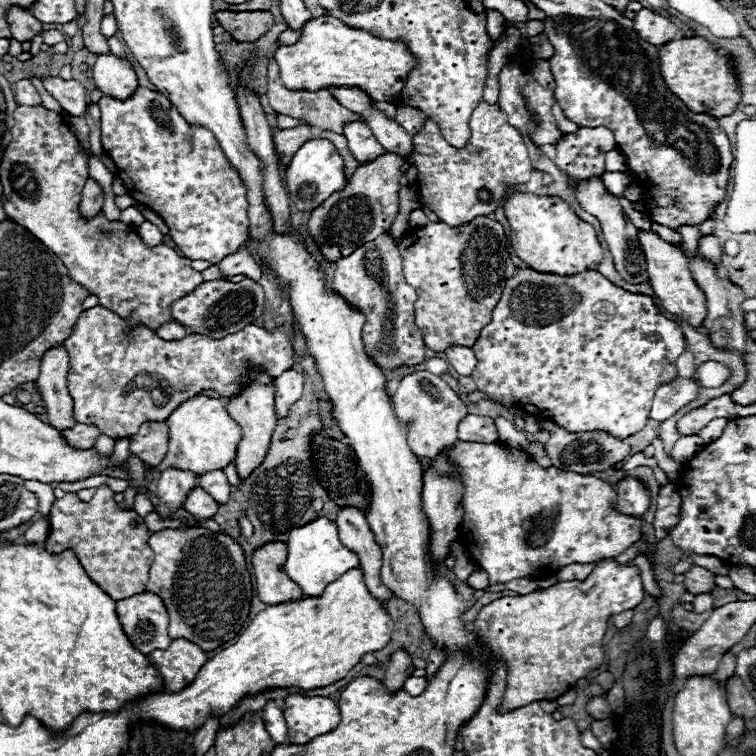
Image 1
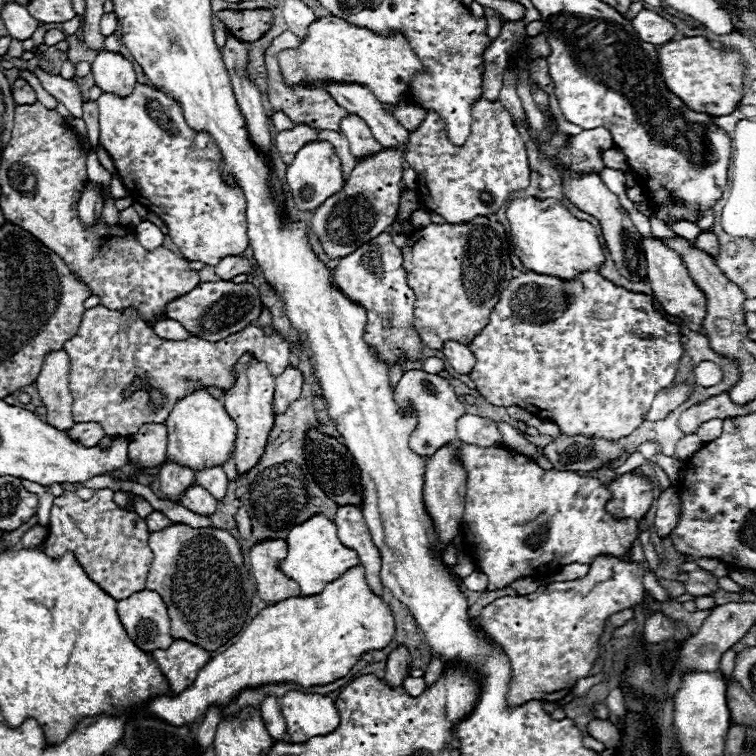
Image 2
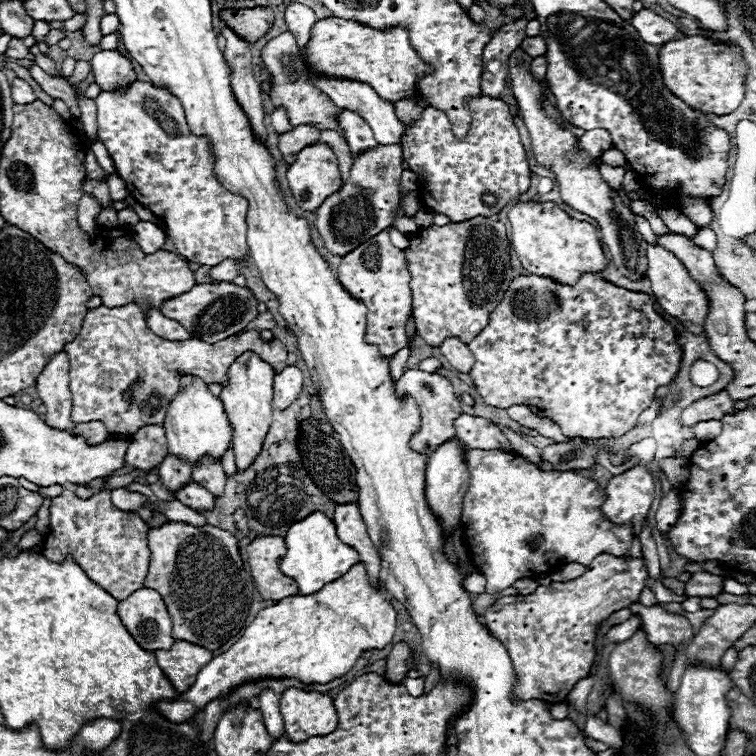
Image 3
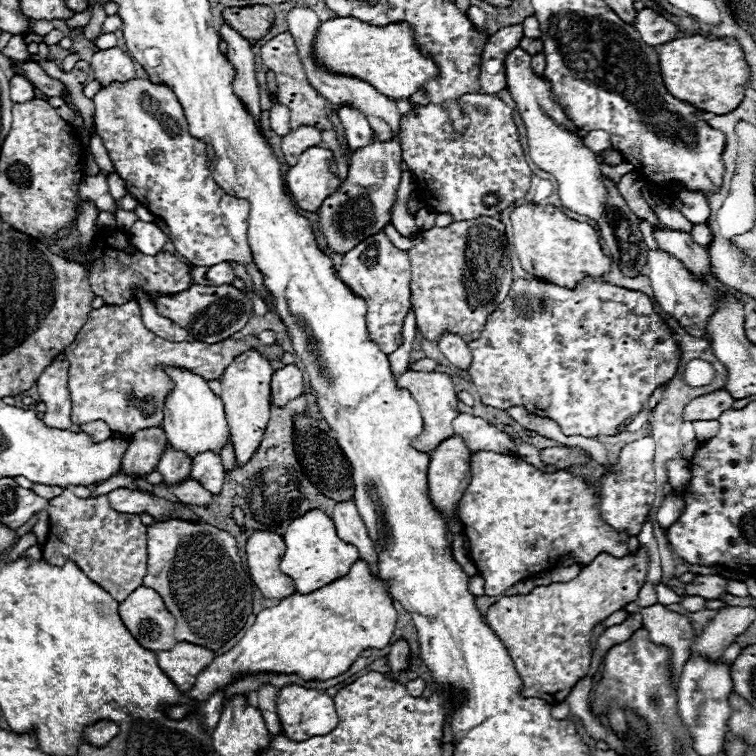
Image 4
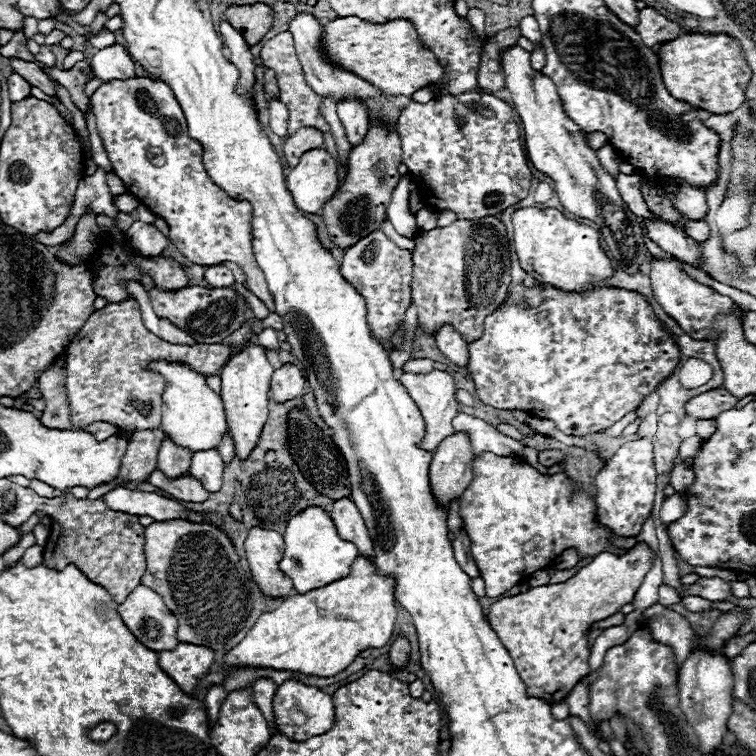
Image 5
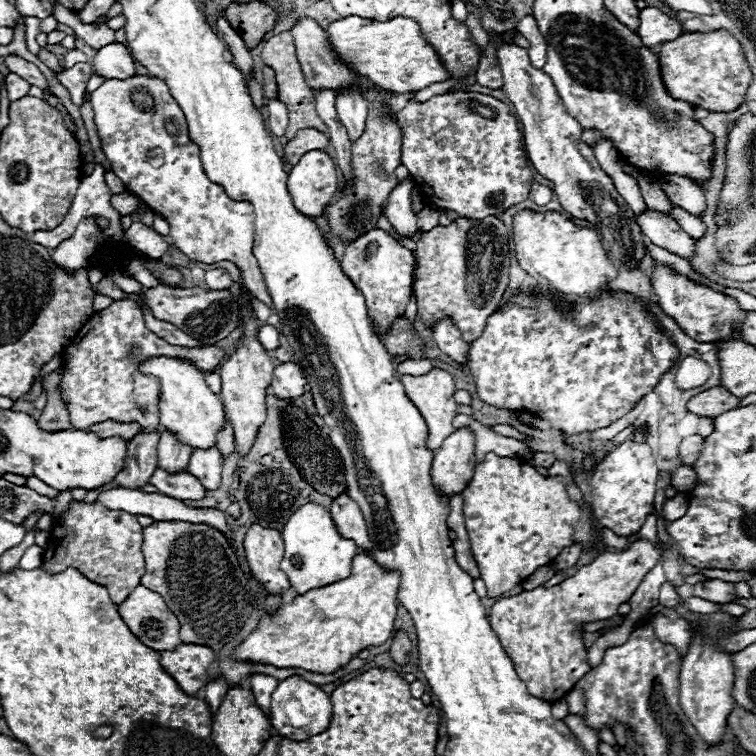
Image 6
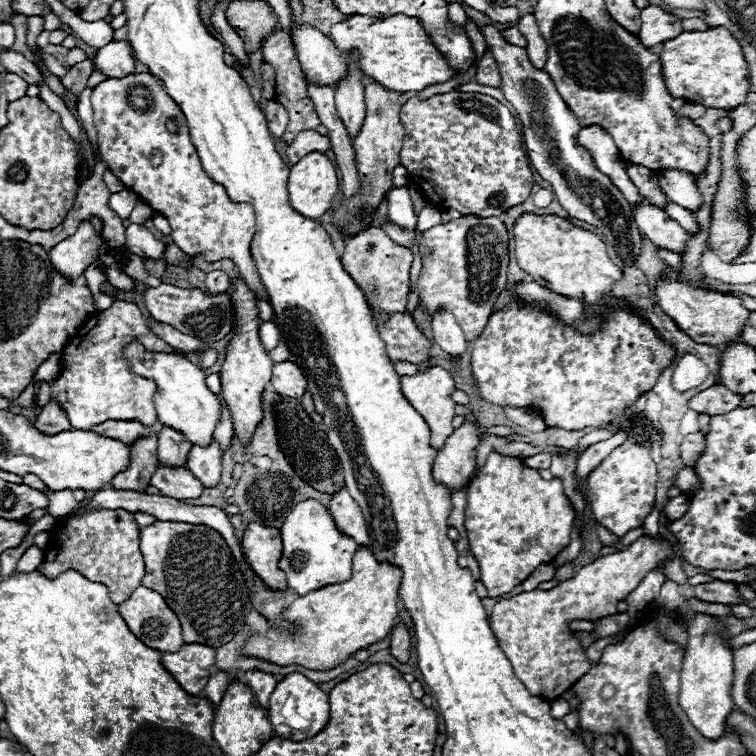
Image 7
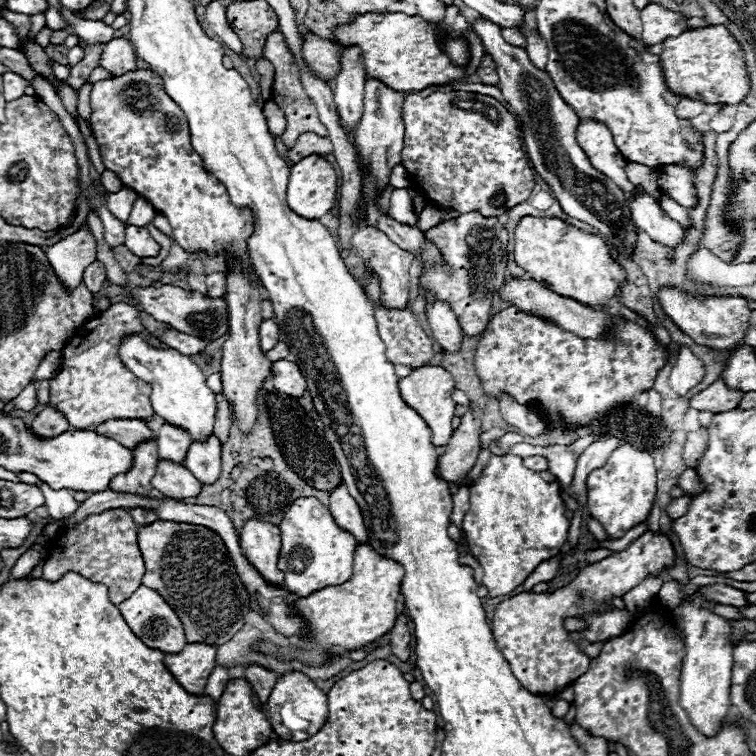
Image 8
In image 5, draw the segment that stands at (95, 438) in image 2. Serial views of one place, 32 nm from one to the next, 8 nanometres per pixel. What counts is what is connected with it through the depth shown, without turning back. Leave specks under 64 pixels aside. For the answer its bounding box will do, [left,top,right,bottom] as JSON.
[86,422,134,440]

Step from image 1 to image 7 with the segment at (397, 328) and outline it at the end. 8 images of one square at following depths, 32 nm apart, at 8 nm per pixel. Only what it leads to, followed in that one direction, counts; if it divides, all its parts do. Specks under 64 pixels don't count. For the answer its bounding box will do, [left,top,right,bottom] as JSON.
[342,228,414,312]

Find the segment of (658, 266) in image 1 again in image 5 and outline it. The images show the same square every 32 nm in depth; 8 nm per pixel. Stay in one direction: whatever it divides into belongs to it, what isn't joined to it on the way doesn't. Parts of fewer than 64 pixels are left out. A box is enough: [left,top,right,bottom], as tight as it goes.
[650,258,734,340]

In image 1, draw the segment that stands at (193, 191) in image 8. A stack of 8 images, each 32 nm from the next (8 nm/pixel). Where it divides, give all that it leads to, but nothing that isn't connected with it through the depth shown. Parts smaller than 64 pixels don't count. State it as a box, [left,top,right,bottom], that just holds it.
[100,86,248,264]

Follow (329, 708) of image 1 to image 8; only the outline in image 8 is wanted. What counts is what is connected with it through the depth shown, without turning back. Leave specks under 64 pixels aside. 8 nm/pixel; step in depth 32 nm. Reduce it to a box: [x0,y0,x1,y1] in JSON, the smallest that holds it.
[266,670,328,742]

